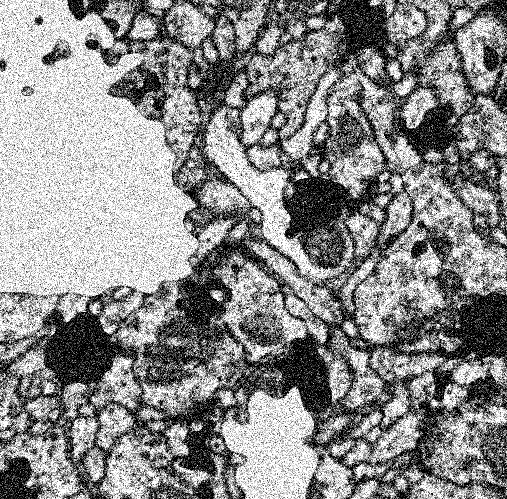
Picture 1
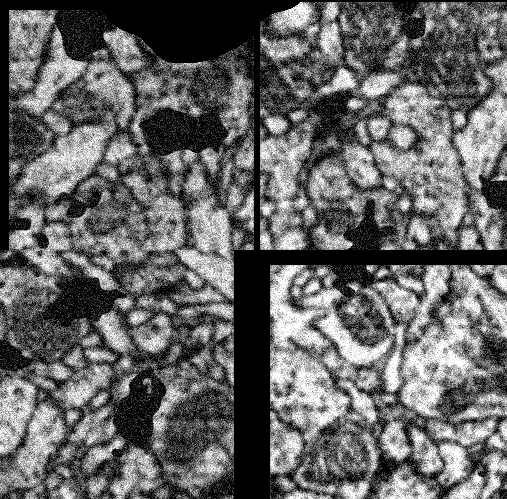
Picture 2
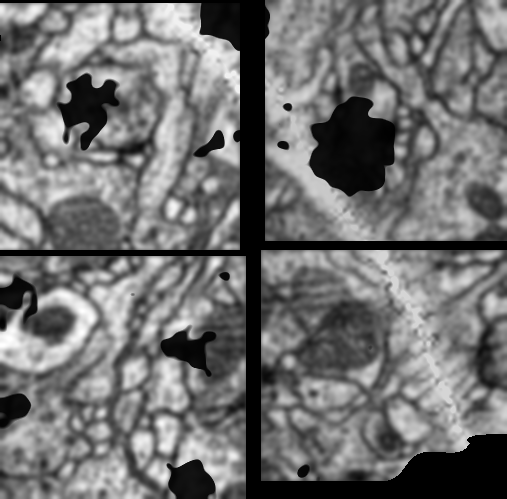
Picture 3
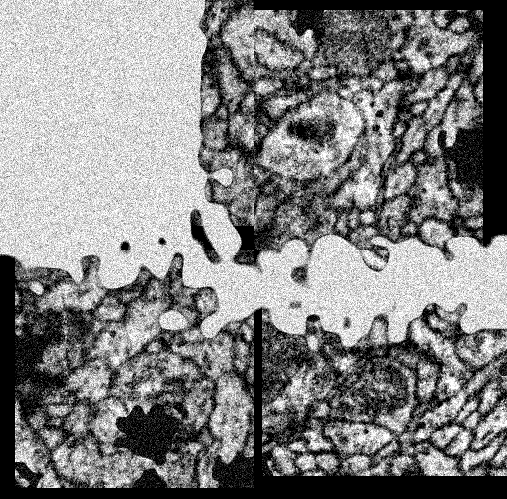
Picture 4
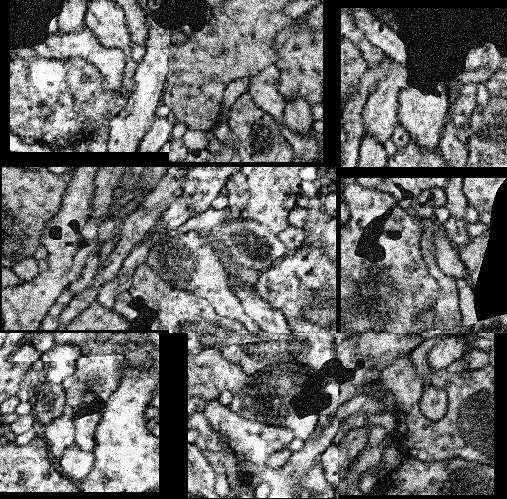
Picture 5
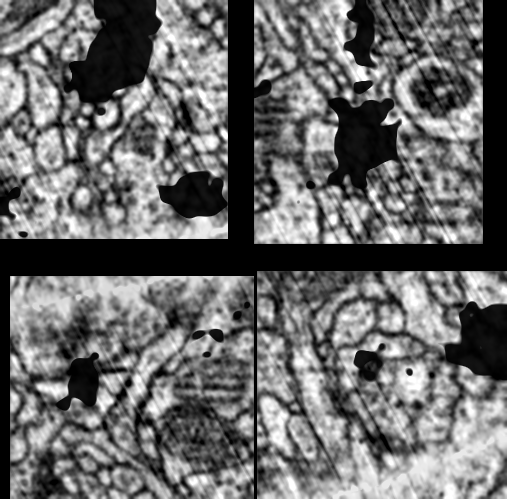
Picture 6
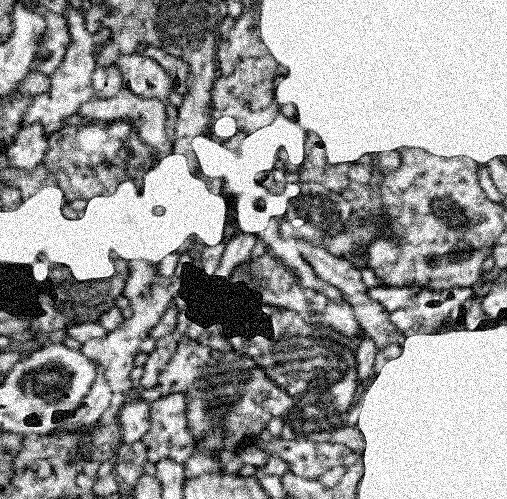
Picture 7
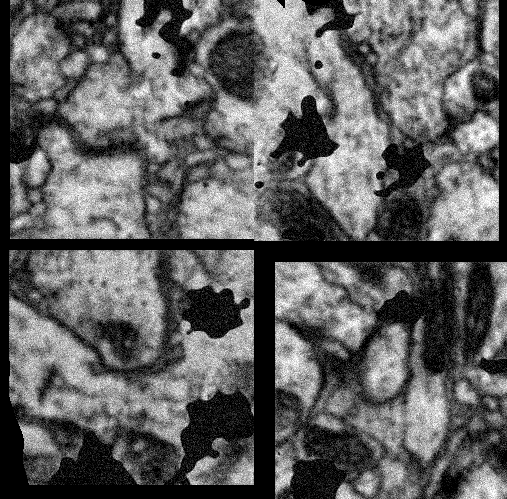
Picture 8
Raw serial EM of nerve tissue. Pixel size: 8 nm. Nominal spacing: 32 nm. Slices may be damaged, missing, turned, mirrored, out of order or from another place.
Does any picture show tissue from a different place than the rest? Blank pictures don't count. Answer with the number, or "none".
8

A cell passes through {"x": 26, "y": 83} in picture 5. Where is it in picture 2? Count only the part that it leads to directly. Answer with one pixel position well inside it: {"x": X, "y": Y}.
{"x": 102, "y": 214}

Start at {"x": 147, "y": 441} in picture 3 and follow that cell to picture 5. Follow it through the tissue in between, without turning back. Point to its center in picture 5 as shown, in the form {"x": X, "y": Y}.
{"x": 59, "y": 433}

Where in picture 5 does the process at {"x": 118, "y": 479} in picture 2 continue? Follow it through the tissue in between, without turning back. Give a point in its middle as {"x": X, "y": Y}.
{"x": 99, "y": 367}

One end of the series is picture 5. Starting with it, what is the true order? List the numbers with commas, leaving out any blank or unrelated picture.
5, 6, 7, 3, 4, 1, 2

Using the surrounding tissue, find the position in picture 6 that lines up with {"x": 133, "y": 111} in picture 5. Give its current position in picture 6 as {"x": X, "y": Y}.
{"x": 325, "y": 409}

